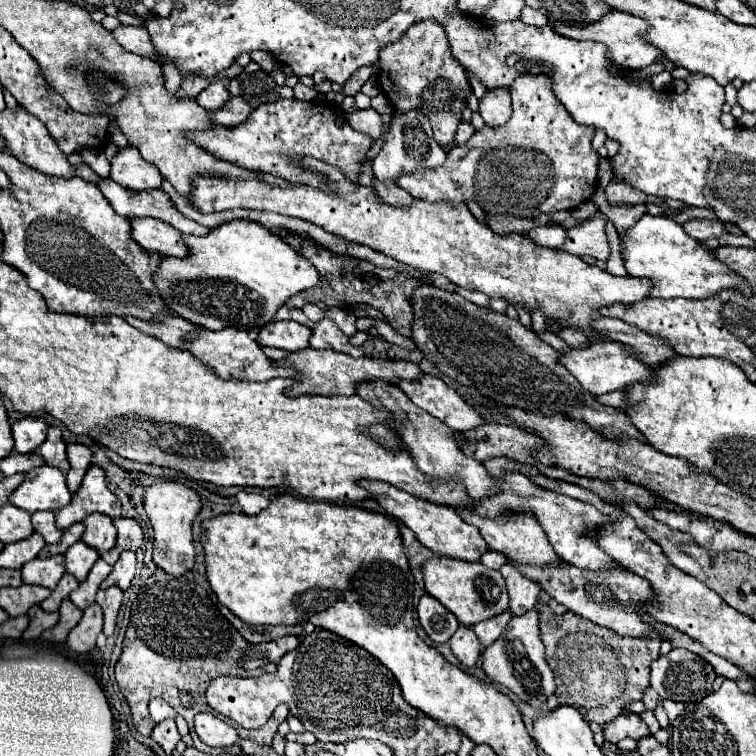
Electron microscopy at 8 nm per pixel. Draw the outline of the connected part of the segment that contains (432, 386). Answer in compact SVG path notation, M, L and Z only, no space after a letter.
M422 373L414 381L400 379L396 387L400 387L404 395L408 395L412 403L416 403L416 407L440 419L452 431L468 431L484 421L484 417L480 417L472 407L468 407L460 399L460 395L438 377Z

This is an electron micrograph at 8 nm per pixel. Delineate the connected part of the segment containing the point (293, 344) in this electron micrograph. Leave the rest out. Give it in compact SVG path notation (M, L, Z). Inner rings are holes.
M278 321L278 323L268 323L260 329L258 341L268 347L284 349L284 351L296 351L296 349L306 349L310 347L310 327L300 325L296 321Z

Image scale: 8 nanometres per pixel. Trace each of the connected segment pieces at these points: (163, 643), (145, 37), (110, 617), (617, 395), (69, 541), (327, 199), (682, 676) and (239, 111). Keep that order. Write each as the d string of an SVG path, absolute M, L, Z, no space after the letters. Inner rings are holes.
M156 571L152 577L144 581L140 587L132 607L130 607L130 623L126 629L124 645L122 645L122 655L116 663L116 683L128 701L130 713L132 713L132 723L136 731L144 737L152 733L152 719L148 715L148 703L154 697L162 697L168 705L178 711L192 733L194 747L198 751L219 755L227 753L236 755L240 753L240 747L216 748L207 746L198 739L194 733L194 715L196 713L212 713L228 725L238 731L238 735L243 739L252 739L260 745L271 745L277 728L289 715L286 704L280 704L272 714L271 719L260 729L247 730L238 727L235 721L216 713L208 703L206 703L206 687L212 679L220 675L232 675L232 677L258 677L262 673L274 673L277 670L275 663L267 663L264 667L254 670L246 670L238 663L238 651L244 649L248 641L226 621L226 617L218 611L218 607L212 603L208 597L208 591L194 583L188 577L170 577L164 571ZM180 693L190 693L194 697L194 705L186 709L180 701Z
M118 25L114 31L112 31L114 39L126 49L126 51L132 51L136 55L142 55L142 57L150 57L150 59L156 59L154 51L152 51L152 41L150 41L150 35L144 27L128 27L128 25Z
M110 587L110 589L98 591L96 603L98 603L98 605L102 607L102 611L104 611L104 635L110 637L110 635L114 633L116 617L118 617L120 603L122 603L122 589Z
M614 391L614 393L608 393L608 395L596 397L596 401L600 405L608 405L608 407L616 407L616 409L624 409L624 405L626 405L626 399L624 399L622 391Z
M76 523L76 525L68 527L68 529L64 531L64 535L62 535L62 539L60 539L58 543L54 543L54 545L44 545L44 551L48 551L50 557L52 557L52 555L58 555L58 553L64 553L70 545L74 545L76 541L80 541L82 533L84 533L84 525L82 525L82 523Z
M294 157L304 171L326 177L332 191L320 191L310 185L270 185L262 179L230 179L224 175L192 175L190 205L200 213L214 213L234 207L272 211L310 221L324 231L352 243L366 245L414 269L440 273L454 285L482 291L510 305L522 305L526 311L540 309L562 327L576 325L588 339L600 339L590 331L590 323L600 317L598 309L612 303L630 305L648 297L650 279L614 277L598 267L586 265L580 257L558 249L534 247L526 235L498 235L486 223L480 223L464 205L428 203L414 199L410 205L384 203L374 189L352 183L338 167L314 157Z
M672 649L668 655L658 657L652 663L650 687L660 695L660 699L696 703L696 701L704 699L704 695L712 693L714 679L716 679L716 673L712 671L710 663L704 663L704 659L700 659L698 655L692 655L684 649Z
M232 97L222 109L212 111L214 115L210 115L210 121L214 125L224 125L224 127L236 127L240 125L244 119L248 119L248 115L252 113L252 105L248 105L244 99L240 97Z

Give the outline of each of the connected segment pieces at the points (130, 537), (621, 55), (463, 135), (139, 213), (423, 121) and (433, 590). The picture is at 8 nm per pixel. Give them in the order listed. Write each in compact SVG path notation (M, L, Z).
M122 517L120 519L114 519L114 527L118 531L116 545L110 551L106 551L106 553L100 555L110 565L116 563L116 559L118 559L118 555L122 551L126 551L126 549L128 551L136 551L142 545L142 539L144 539L142 529L140 529L140 525L134 519L122 519Z
M614 11L614 13L606 13L604 17L600 17L596 23L590 23L590 25L582 25L582 27L576 27L576 25L566 25L566 23L554 23L552 29L562 35L562 37L568 37L568 39L576 39L576 41L598 41L602 45L606 45L606 55L610 59L614 59L614 63L620 63L620 67L626 67L626 69L642 69L642 67L648 67L650 63L654 63L656 57L660 57L660 51L656 51L656 47L648 47L642 39L644 35L644 19L640 17L634 17L634 15L628 15L628 13L620 13L620 11Z
M462 121L460 127L456 129L456 143L458 145L464 145L472 137L472 133L474 133L474 127L468 121Z
M100 179L98 189L108 199L112 209L122 217L152 217L160 219L172 227L176 227L180 233L192 233L192 235L206 235L208 229L204 225L198 225L192 219L186 219L170 201L170 197L160 189L156 191L128 191L126 187L120 187L120 183L108 179Z
M414 107L414 109L404 111L404 113L396 111L392 115L390 129L384 135L384 145L382 145L380 153L376 155L376 159L372 161L374 177L380 181L386 181L386 179L394 181L402 173L426 171L426 169L438 167L440 163L444 163L444 157L446 157L446 151L436 143L432 129L430 129L430 121L422 109Z
M432 557L424 563L424 583L426 593L438 599L450 613L456 615L460 625L472 627L480 621L496 617L508 611L508 595L504 577L498 571L484 567L482 563L468 563L452 557Z

